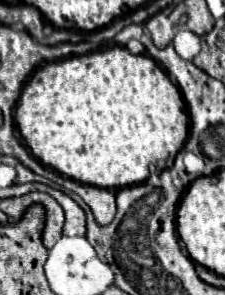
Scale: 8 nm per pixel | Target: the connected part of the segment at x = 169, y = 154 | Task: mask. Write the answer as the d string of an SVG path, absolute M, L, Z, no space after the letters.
M124 46L64 58L38 68L22 90L16 124L26 146L42 164L98 188L132 186L144 182L150 174L160 174L170 158L174 162L188 138L186 102L176 84L172 84L154 58L144 54L134 56Z

